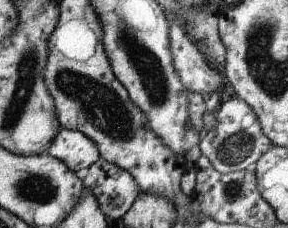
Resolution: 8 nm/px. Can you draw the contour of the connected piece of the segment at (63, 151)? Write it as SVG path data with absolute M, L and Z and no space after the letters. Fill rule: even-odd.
M63 128L53 143L50 143L46 155L62 161L70 171L77 172L97 163L100 158L100 149L82 132Z

